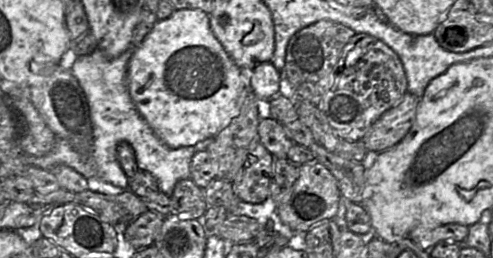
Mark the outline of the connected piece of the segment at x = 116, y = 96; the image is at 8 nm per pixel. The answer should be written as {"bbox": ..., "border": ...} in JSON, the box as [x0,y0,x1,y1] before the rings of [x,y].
{"bbox":[22,45,212,196],"border":[[[131,45],[116,58],[110,58],[102,50],[96,49],[90,55],[77,56],[72,66],[71,72],[83,89],[90,109],[94,136],[93,157],[82,157],[66,140],[56,137],[54,148],[45,156],[34,157],[22,153],[25,165],[36,166],[50,172],[57,165],[66,165],[86,179],[96,177],[121,189],[129,189],[128,177],[121,168],[116,154],[118,143],[126,141],[135,151],[138,169],[151,173],[157,179],[160,192],[166,196],[172,195],[178,181],[191,178],[192,157],[196,152],[206,150],[212,139],[206,139],[194,146],[171,148],[156,136],[136,109],[128,89],[127,68],[136,48]]]}

